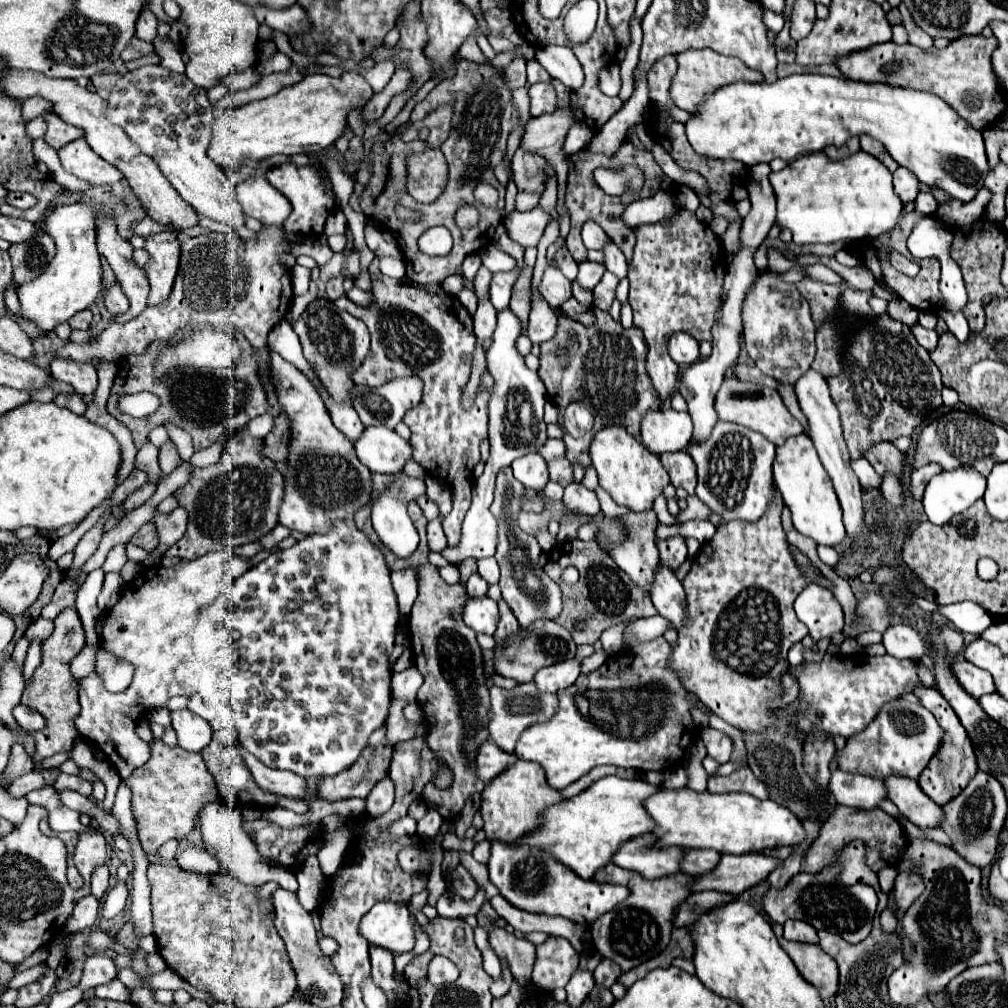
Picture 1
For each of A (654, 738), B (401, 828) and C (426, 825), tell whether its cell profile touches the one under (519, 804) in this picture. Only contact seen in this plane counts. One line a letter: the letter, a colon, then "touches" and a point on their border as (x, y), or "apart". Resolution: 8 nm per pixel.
A: touches (543, 770)
B: apart
C: apart

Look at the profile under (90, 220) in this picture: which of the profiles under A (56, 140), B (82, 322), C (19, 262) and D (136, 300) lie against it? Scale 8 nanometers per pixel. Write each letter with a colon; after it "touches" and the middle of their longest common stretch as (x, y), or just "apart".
A: apart
B: touches (76, 313)
C: touches (50, 260)
D: touches (96, 237)

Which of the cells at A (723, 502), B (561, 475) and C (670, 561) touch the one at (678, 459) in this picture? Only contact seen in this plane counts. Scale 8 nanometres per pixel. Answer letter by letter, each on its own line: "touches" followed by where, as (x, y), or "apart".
A: touches (695, 469)
B: apart
C: apart

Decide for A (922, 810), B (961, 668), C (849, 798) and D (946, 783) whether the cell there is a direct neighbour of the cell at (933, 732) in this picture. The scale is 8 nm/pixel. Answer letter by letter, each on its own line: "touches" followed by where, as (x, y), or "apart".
A: touches (900, 775)
B: apart
C: touches (856, 772)
D: touches (943, 737)

